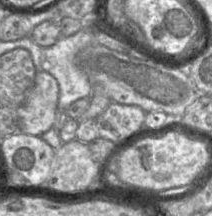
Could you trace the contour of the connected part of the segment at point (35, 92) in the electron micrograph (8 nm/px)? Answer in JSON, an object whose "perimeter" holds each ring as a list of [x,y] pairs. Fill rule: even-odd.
{"perimeter":[[[38,70],[26,100],[19,108],[19,133],[41,136],[53,127],[58,110],[59,85],[48,72]]]}

